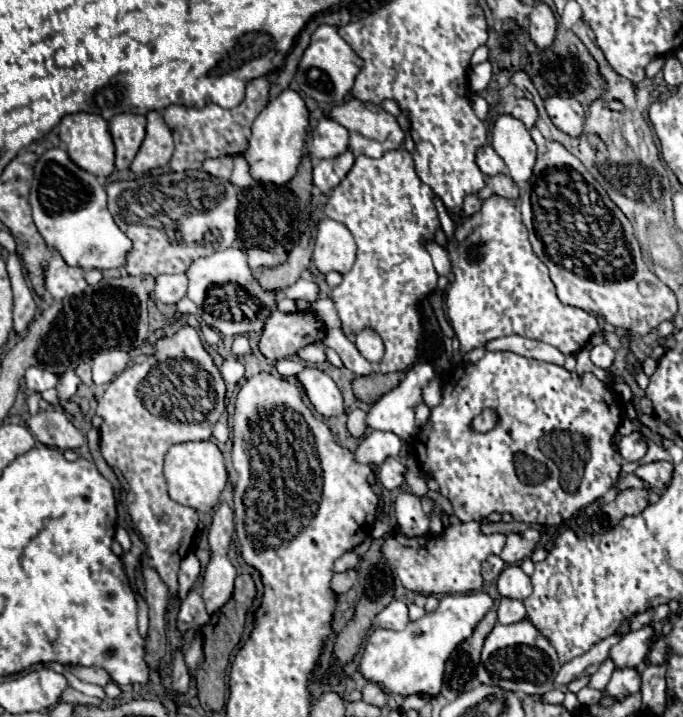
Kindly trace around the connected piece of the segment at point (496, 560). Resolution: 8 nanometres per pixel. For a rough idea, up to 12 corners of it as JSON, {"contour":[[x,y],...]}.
{"contour":[[490,555],[482,565],[486,583],[494,581],[504,567],[498,555]]}

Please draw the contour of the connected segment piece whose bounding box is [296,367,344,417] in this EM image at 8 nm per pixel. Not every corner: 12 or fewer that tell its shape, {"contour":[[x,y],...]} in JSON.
{"contour":[[316,367],[300,375],[316,413],[342,415],[344,399],[336,383]]}

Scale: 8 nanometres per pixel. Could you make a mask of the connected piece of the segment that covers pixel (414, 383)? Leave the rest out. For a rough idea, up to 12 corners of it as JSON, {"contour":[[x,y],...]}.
{"contour":[[416,363],[376,401],[368,427],[416,437],[414,411],[434,365]]}

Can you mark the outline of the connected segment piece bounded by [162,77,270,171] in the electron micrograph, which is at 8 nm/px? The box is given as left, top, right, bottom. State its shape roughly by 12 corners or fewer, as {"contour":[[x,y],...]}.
{"contour":[[268,79],[234,109],[168,105],[172,171],[244,153],[268,103]]}

